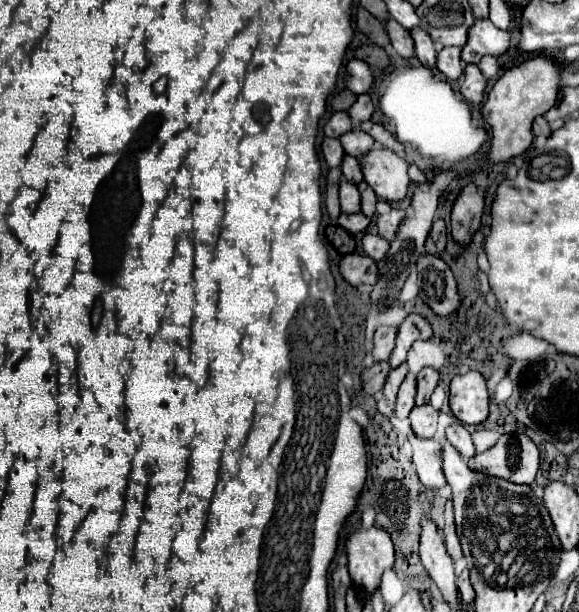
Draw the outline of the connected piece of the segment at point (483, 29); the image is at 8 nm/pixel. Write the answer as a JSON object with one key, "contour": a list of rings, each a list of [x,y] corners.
{"contour":[[[476,20],[470,28],[470,36],[462,46],[462,60],[476,64],[482,56],[500,56],[508,50],[508,32],[496,28],[490,20]]]}

